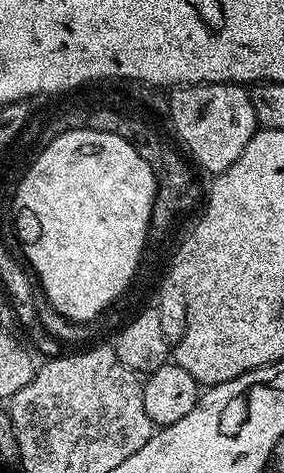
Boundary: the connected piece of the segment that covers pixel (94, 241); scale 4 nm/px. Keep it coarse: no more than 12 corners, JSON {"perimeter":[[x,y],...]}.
{"perimeter":[[67,130],[28,162],[17,237],[85,322],[129,282],[153,177]]}

